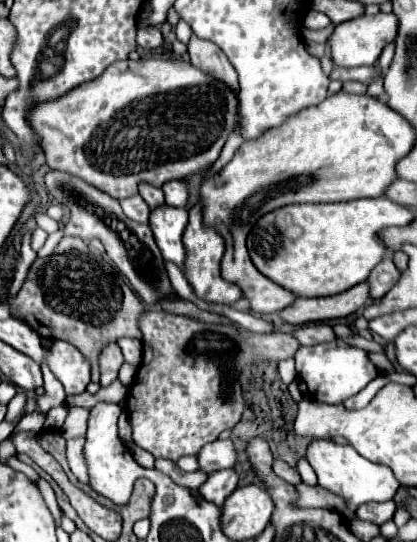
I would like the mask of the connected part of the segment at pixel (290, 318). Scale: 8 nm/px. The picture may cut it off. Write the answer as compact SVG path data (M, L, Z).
M363 281L343 293L333 297L313 297L313 299L297 299L293 305L279 311L279 317L285 323L301 327L313 321L329 321L341 319L355 313L369 297L369 285Z

